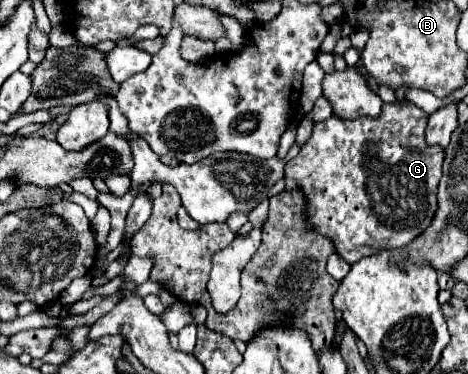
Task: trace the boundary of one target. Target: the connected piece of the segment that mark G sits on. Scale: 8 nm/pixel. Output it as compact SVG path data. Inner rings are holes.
M413 103L383 105L377 119L359 117L341 121L329 117L313 125L311 139L301 147L299 155L285 165L285 177L295 179L307 197L309 225L335 245L335 251L347 261L357 263L361 257L385 249L405 247L421 235L437 209L437 185L441 179L441 165L445 159L443 149L425 143L427 113Z

